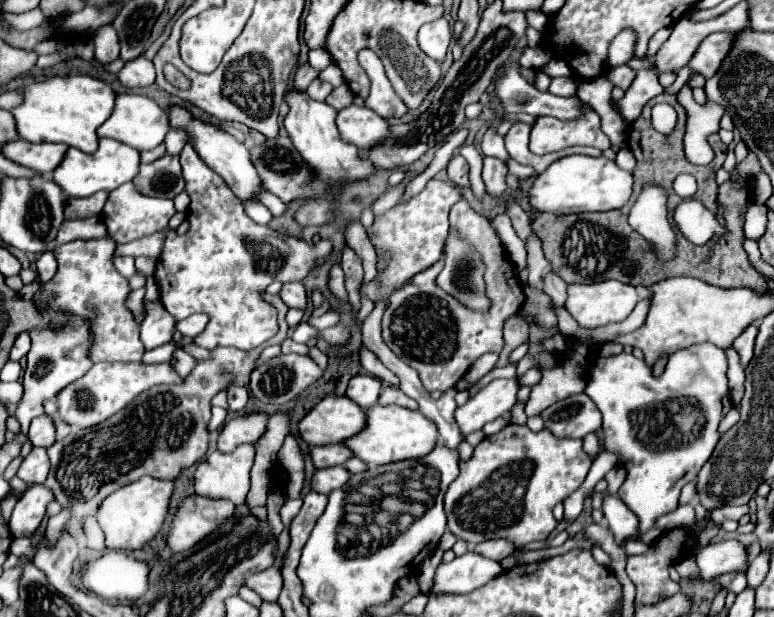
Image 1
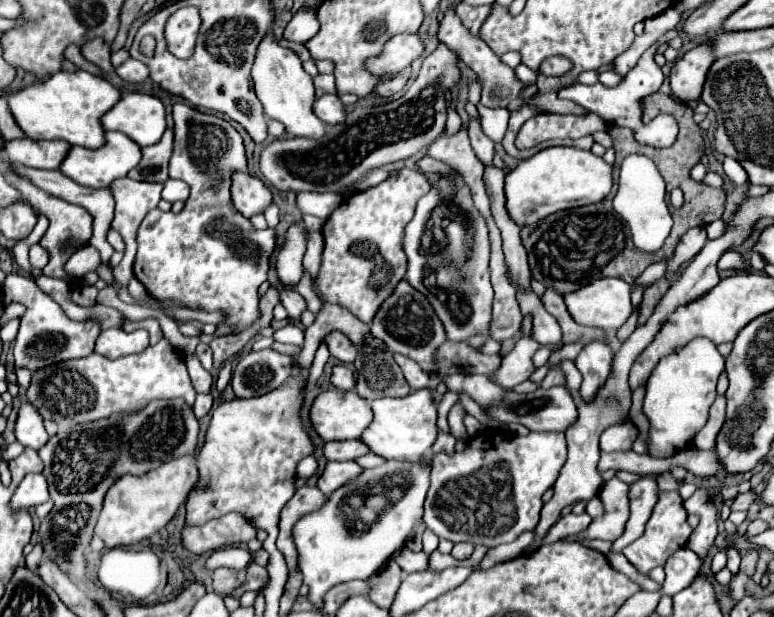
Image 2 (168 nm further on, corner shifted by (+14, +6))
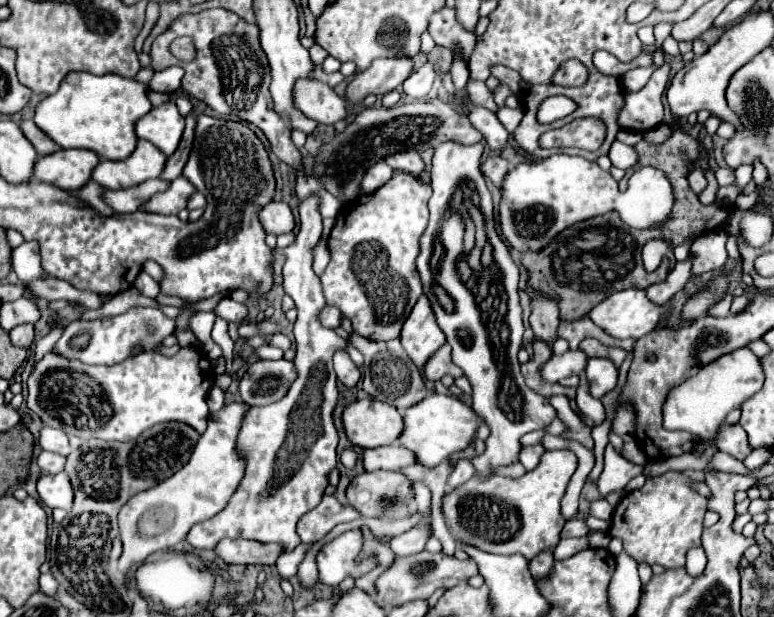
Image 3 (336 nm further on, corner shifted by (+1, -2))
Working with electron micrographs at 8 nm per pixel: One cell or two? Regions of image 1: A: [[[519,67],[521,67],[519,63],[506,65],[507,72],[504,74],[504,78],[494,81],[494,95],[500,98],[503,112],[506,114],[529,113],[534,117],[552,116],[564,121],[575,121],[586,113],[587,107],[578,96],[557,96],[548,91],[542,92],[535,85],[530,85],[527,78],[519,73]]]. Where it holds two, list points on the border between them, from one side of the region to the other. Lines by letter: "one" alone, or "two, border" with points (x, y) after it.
A: one

